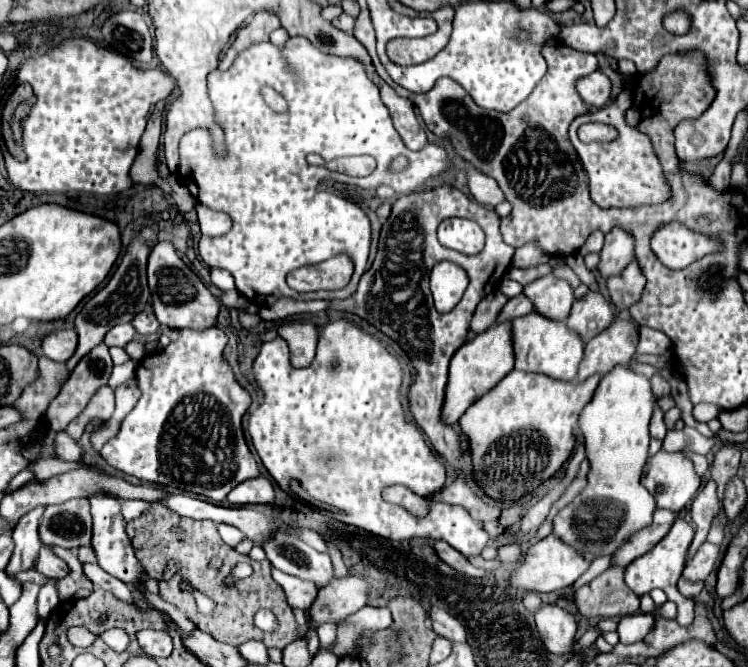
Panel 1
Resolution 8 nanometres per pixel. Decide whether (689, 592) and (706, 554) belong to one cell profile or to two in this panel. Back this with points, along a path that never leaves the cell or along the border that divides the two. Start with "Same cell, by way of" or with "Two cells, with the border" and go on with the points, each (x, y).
Two cells, with the border (681, 577), (683, 577), (683, 579), (686, 579), (687, 581), (690, 581), (691, 583), (705, 581)

